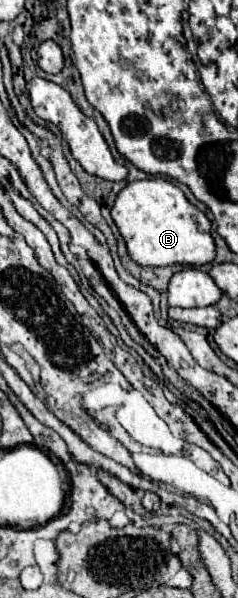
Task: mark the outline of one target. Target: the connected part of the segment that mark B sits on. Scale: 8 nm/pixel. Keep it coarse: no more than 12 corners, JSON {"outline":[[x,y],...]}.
{"outline":[[163,178],[111,216],[139,266],[213,262],[209,218]]}

